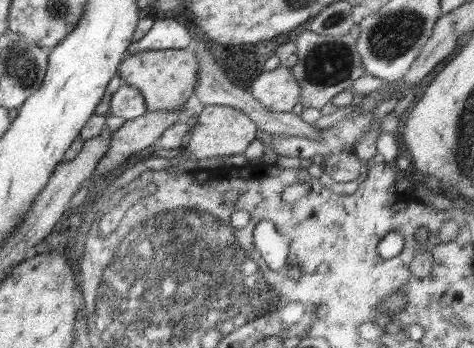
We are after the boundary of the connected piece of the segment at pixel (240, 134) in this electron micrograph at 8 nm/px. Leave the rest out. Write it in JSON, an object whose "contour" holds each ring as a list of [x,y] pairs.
{"contour":[[[207,105],[203,107],[201,114],[197,117],[197,123],[189,132],[184,148],[195,159],[242,155],[247,146],[255,139],[257,131],[245,113],[225,105]]]}

